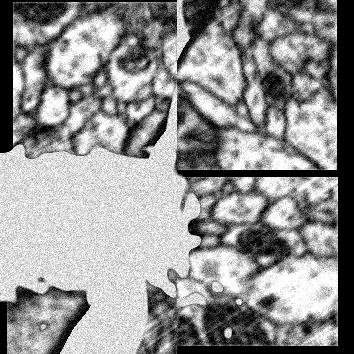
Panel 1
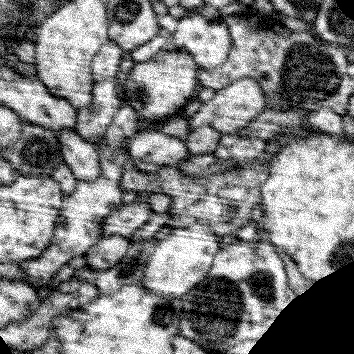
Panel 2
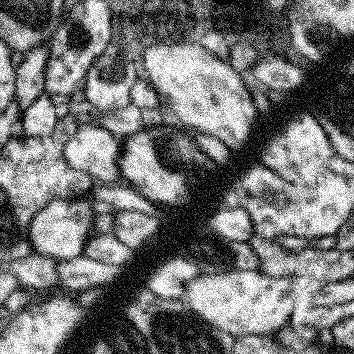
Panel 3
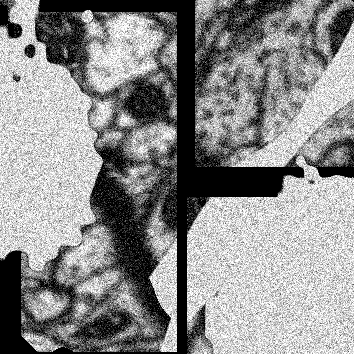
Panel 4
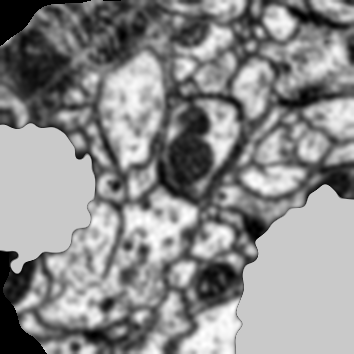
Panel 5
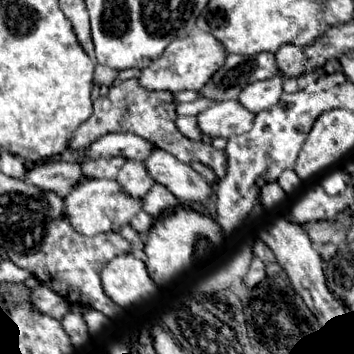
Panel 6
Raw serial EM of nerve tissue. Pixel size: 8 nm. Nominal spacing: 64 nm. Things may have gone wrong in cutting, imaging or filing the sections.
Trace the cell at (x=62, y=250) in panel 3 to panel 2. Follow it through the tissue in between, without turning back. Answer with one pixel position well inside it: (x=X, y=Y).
(x=230, y=109)

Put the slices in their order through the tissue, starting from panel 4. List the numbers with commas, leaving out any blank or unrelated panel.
4, 5, 3, 1, 6, 2

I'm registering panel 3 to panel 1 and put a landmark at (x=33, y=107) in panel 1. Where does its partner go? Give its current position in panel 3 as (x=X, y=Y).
(x=22, y=116)

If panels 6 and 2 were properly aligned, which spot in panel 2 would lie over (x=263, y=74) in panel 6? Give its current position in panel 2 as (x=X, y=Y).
(x=111, y=270)

